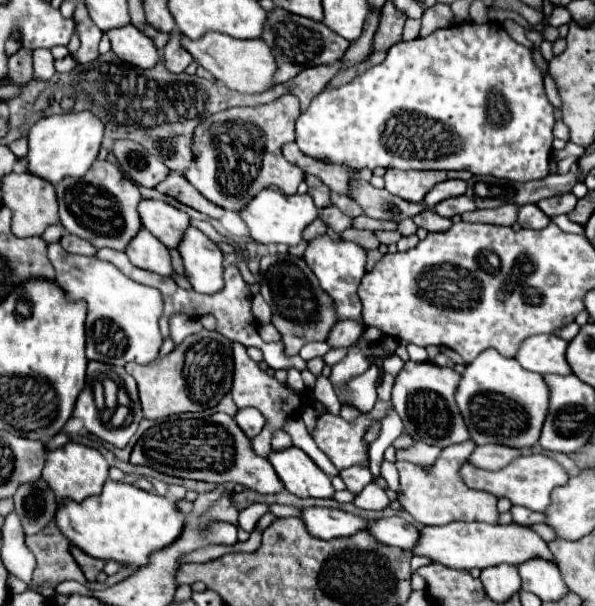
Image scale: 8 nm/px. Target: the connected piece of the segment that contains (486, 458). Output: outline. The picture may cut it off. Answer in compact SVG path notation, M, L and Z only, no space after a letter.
M476 446L468 462L486 470L500 470L520 454L522 454L520 450L512 450L504 446Z

